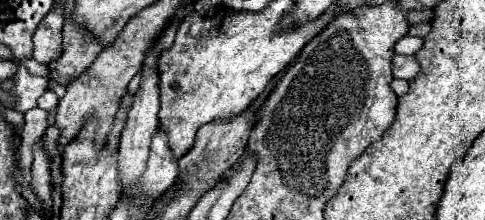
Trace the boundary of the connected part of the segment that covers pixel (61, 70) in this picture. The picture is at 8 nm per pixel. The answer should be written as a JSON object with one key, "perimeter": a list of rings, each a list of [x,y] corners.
{"perimeter":[[[64,20],[64,26],[62,26],[62,54],[58,60],[54,60],[52,64],[48,64],[50,68],[50,78],[52,84],[62,84],[62,86],[68,86],[64,82],[72,82],[76,80],[86,68],[92,66],[94,58],[102,52],[100,44],[86,32],[86,30],[80,30],[72,20]]]}

